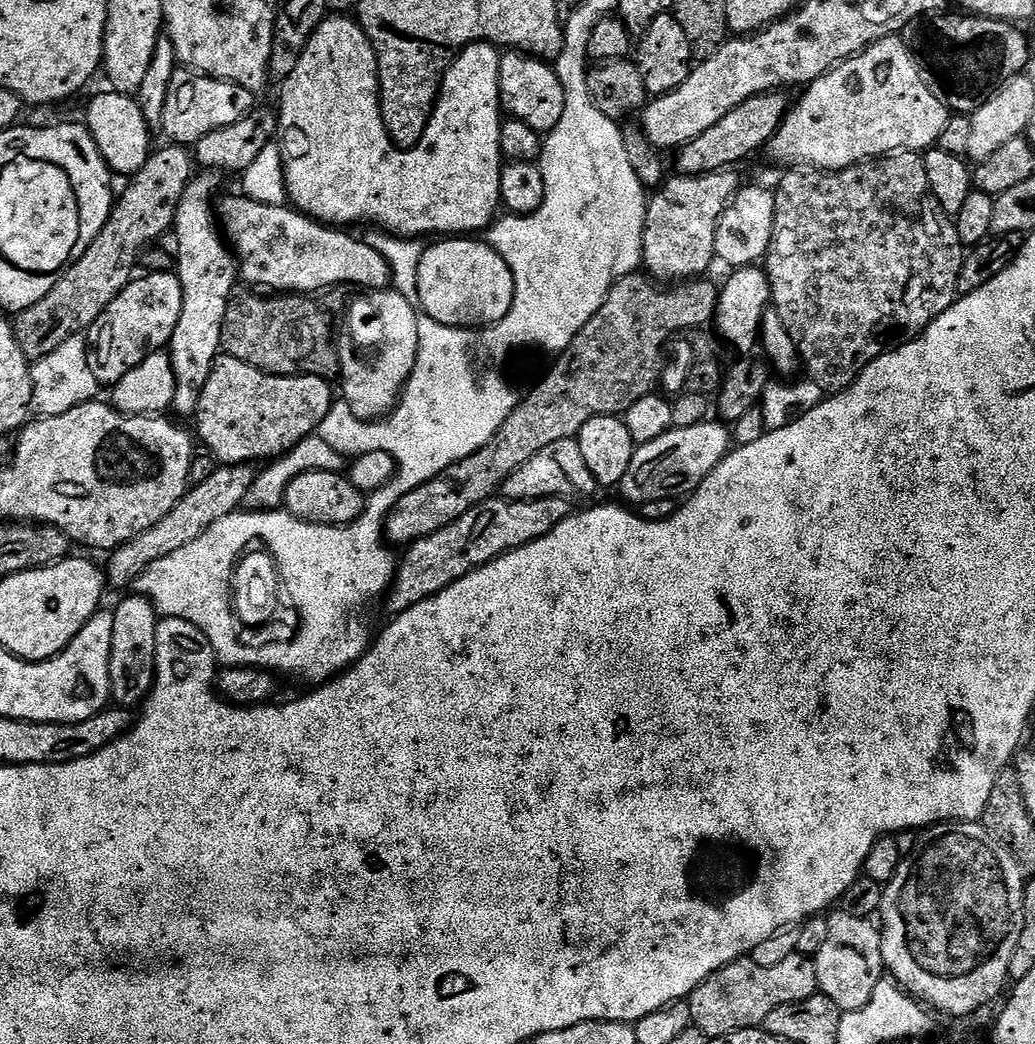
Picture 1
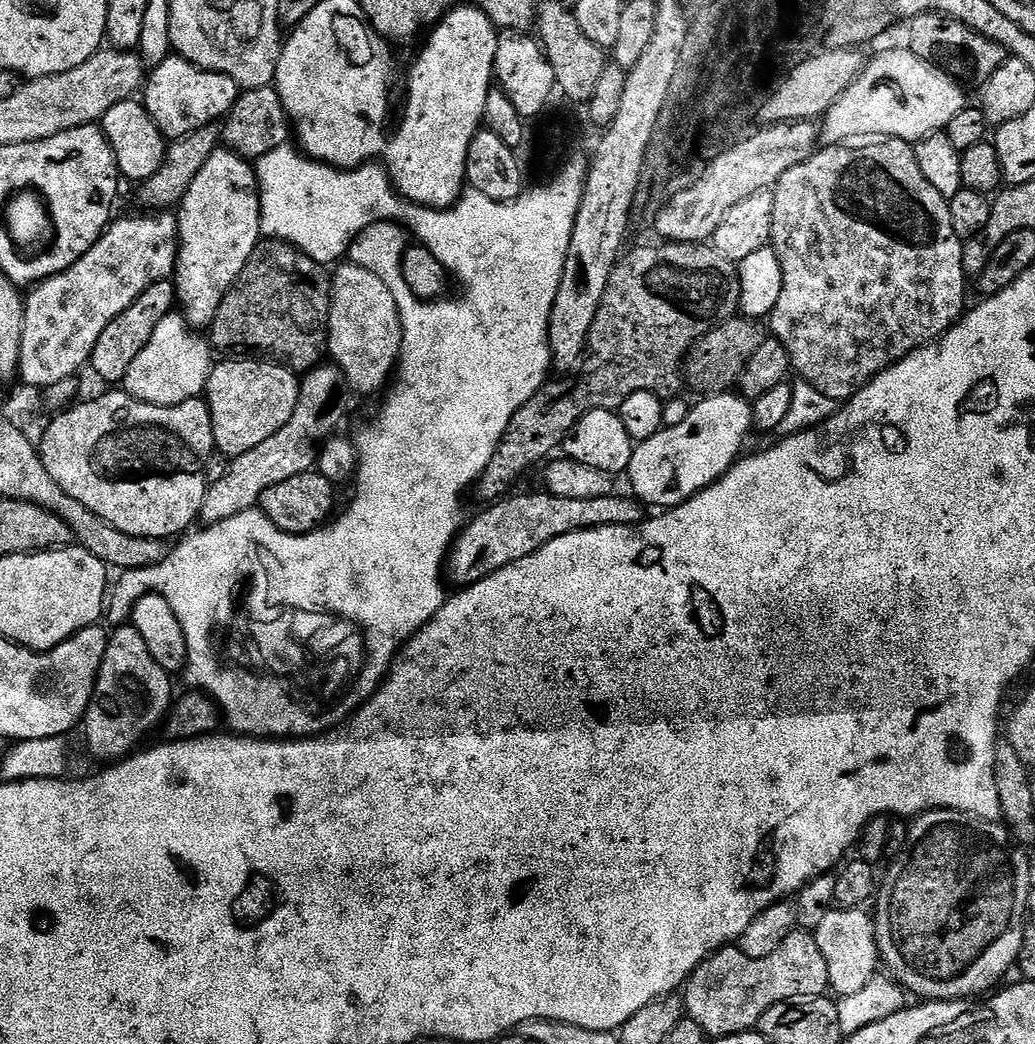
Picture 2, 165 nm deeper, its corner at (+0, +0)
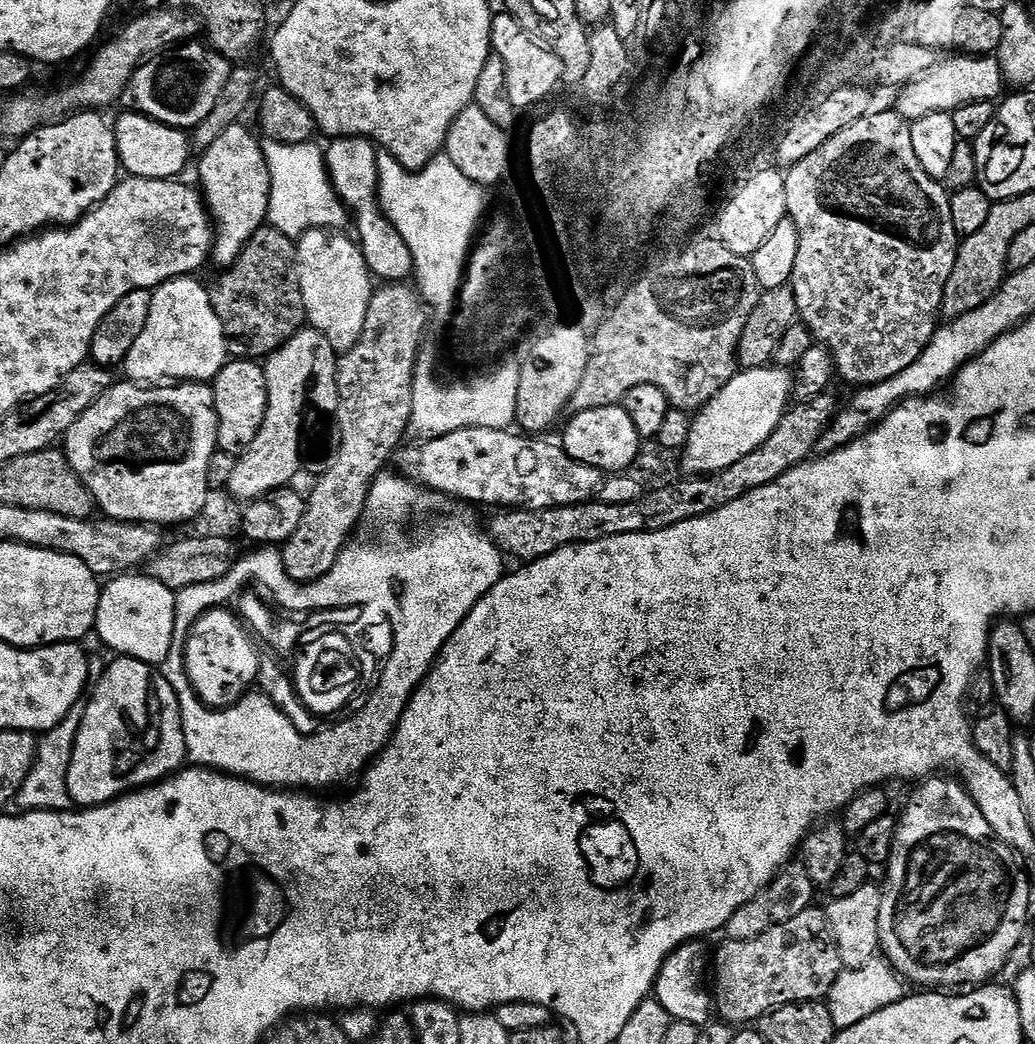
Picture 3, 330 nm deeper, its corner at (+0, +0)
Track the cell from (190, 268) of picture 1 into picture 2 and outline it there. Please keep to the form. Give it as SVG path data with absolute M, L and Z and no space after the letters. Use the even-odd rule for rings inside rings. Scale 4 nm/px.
M217 148L198 170L198 178L190 182L175 218L180 239L174 273L176 303L192 329L208 330L222 298L262 243L255 167L238 153Z

